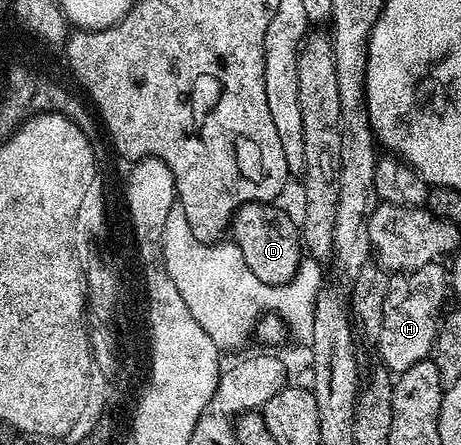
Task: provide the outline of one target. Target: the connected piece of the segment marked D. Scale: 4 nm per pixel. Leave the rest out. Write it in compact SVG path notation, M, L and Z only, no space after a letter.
M260 202L242 204L235 211L233 221L233 243L241 250L245 264L261 282L266 284L287 284L294 278L299 264L305 259L305 249L301 243L301 228L291 221L291 216L274 203Z

